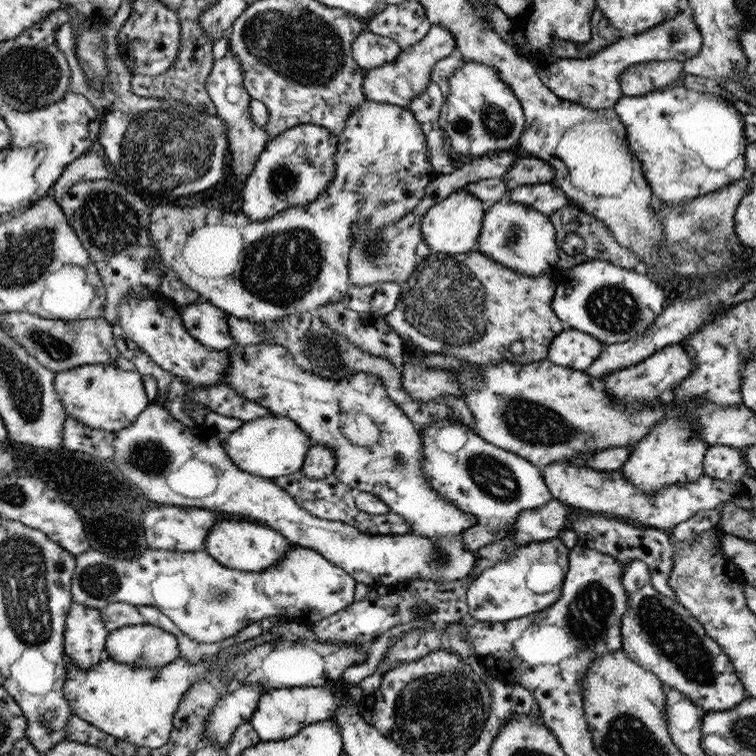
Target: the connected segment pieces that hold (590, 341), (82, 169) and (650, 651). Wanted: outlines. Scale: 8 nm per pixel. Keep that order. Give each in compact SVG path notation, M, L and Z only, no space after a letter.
M566 328L551 339L546 359L557 366L584 372L597 358L602 346L589 334Z
M95 154L78 156L65 165L46 194L51 195L55 201L59 202L73 184L106 178L107 168L105 168L105 162L99 156L95 156Z
M639 560L621 561L621 582L626 594L626 609L620 620L620 650L632 662L655 674L657 680L664 686L675 689L691 701L694 706L700 707L704 712L731 710L739 706L741 700L747 698L747 692L737 679L731 662L721 647L713 642L704 631L704 628L689 614L686 608L679 603L657 592L649 582L647 565Z

